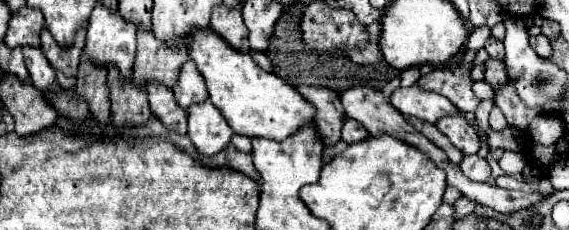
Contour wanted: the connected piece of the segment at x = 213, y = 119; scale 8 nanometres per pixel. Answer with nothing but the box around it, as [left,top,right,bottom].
[189,101,233,157]

